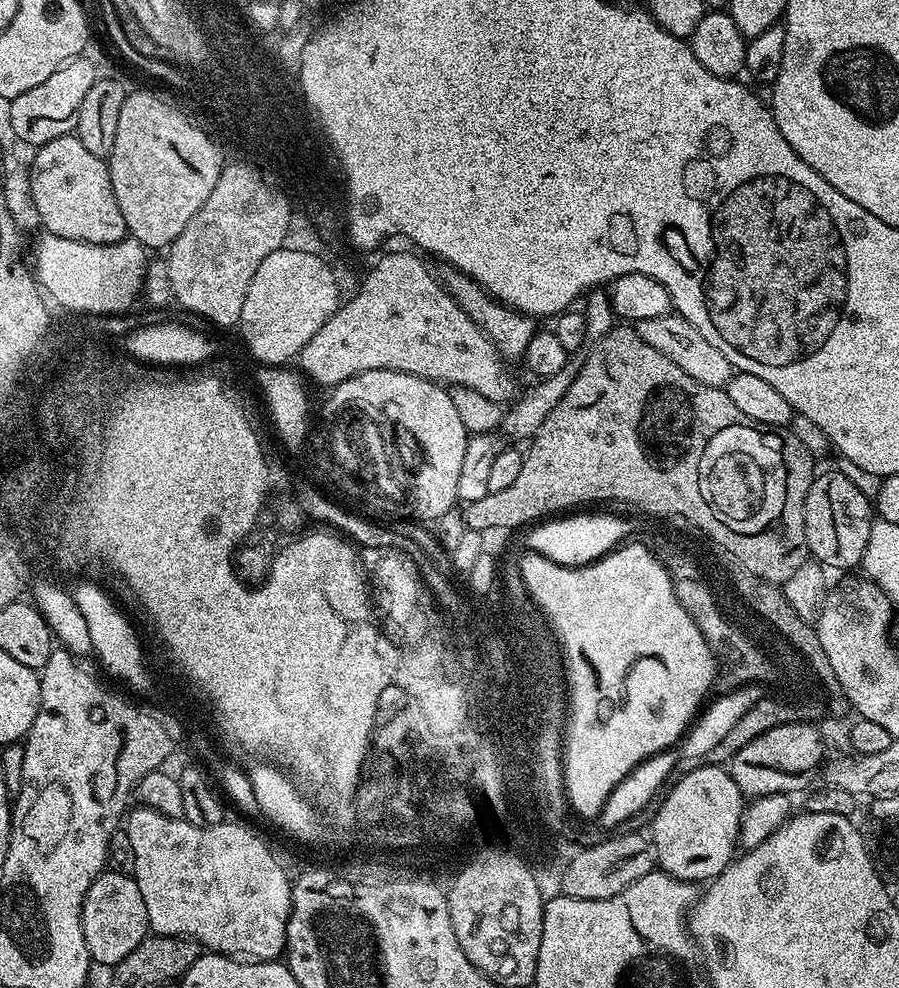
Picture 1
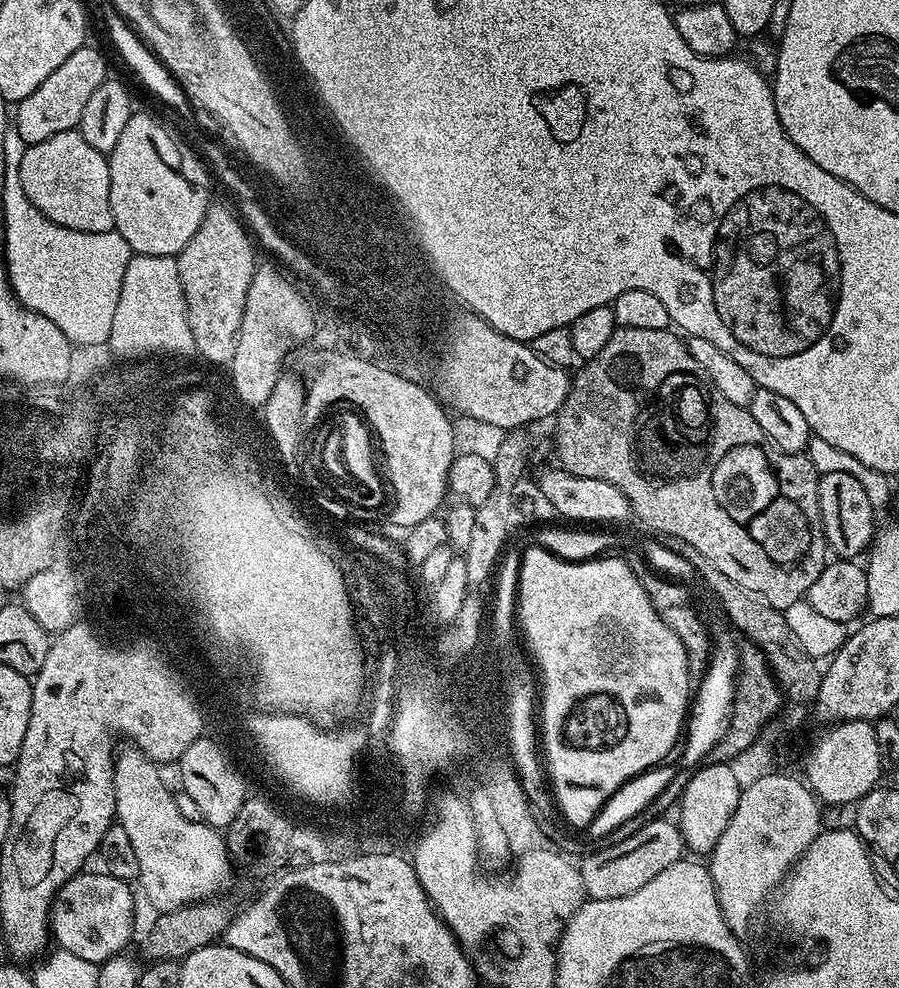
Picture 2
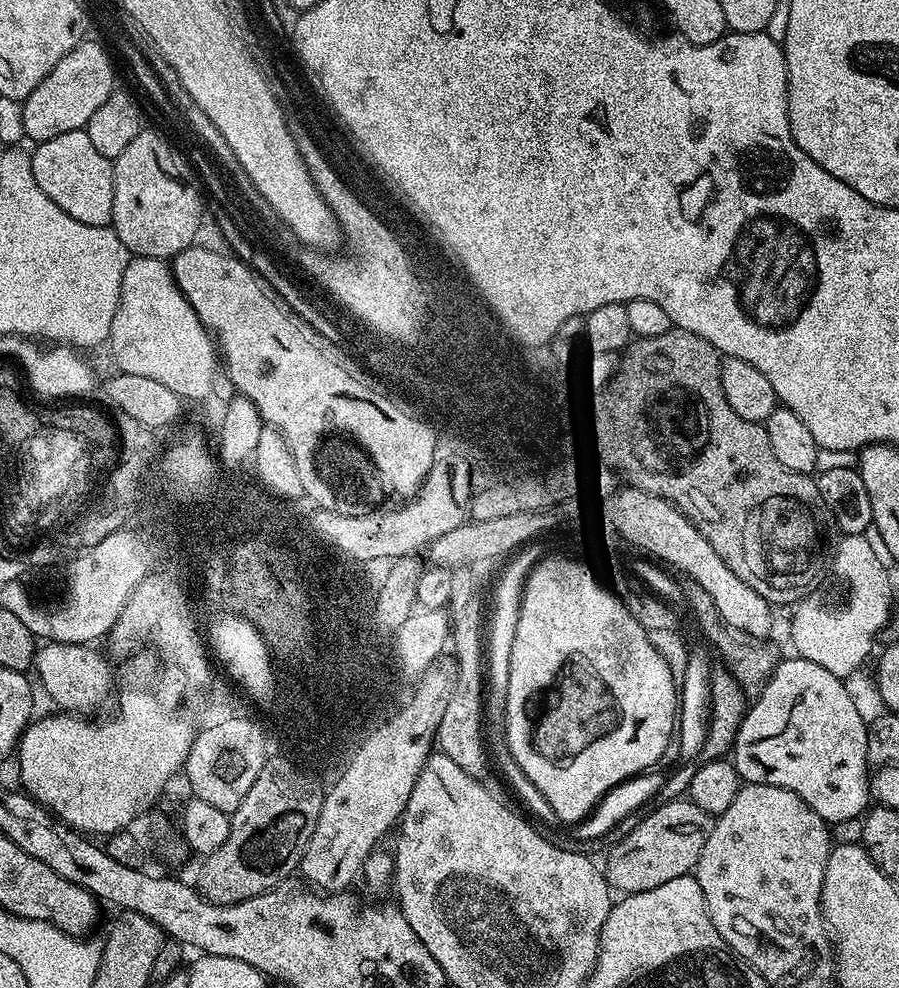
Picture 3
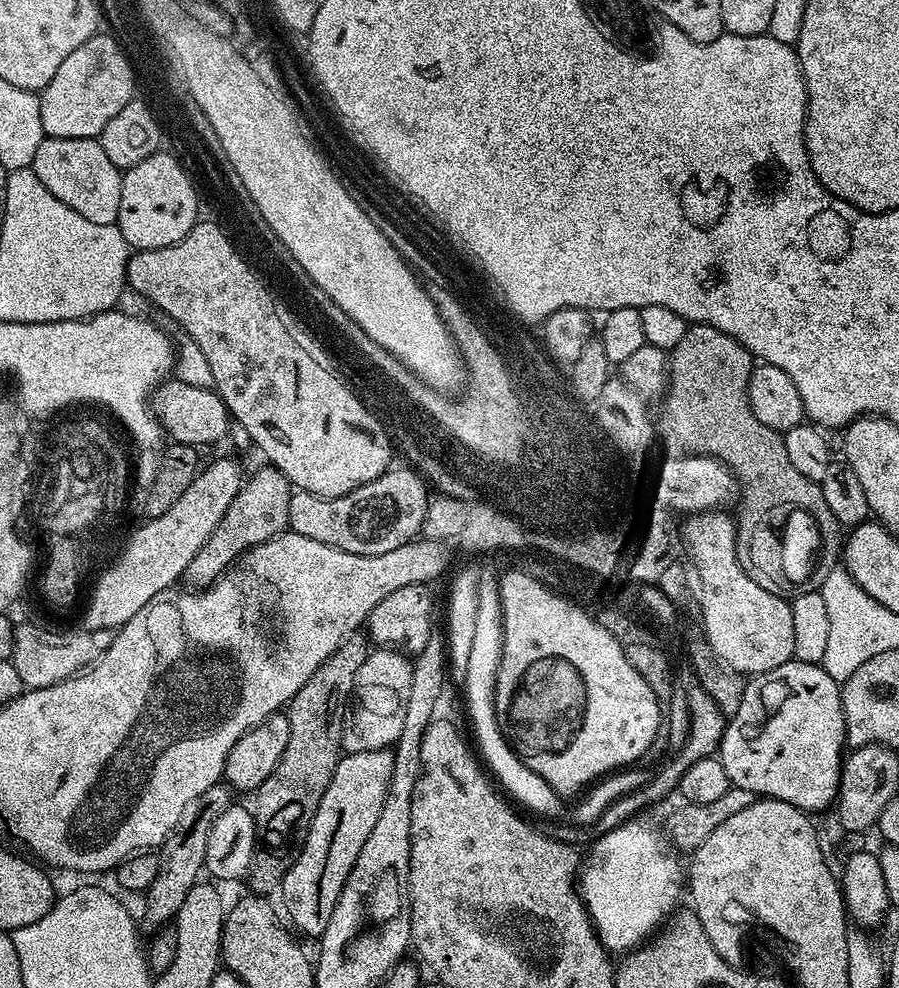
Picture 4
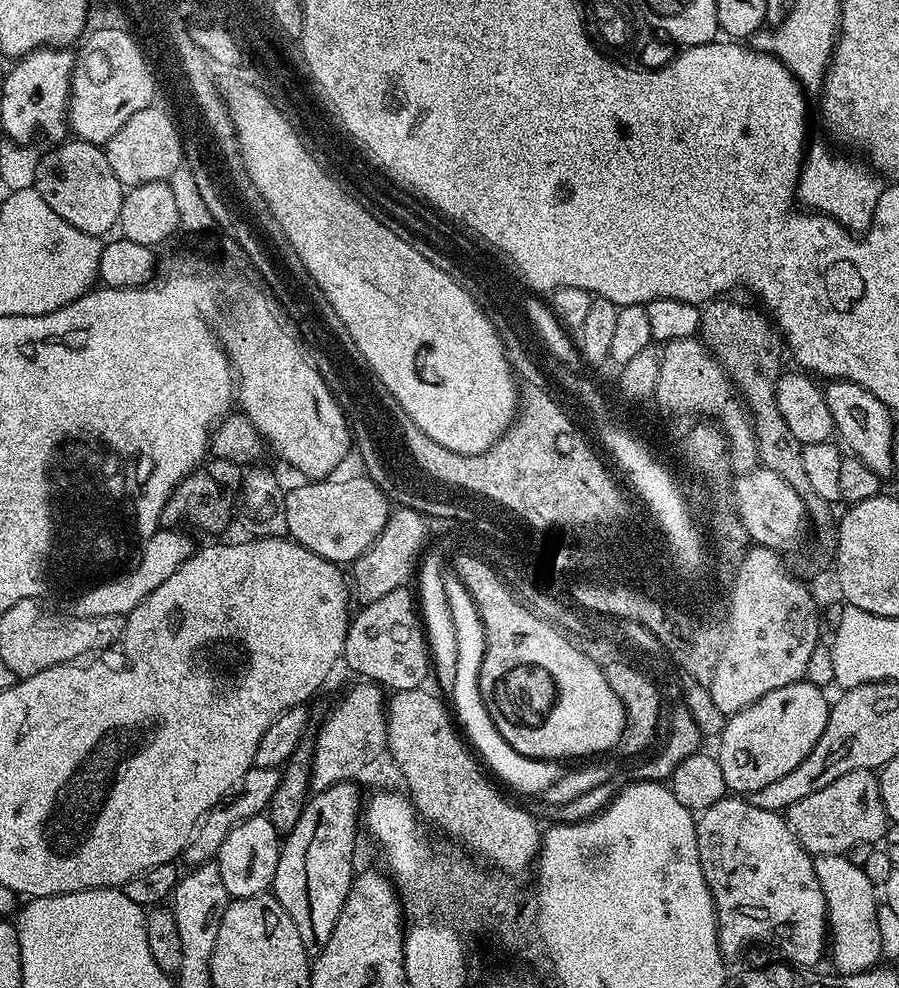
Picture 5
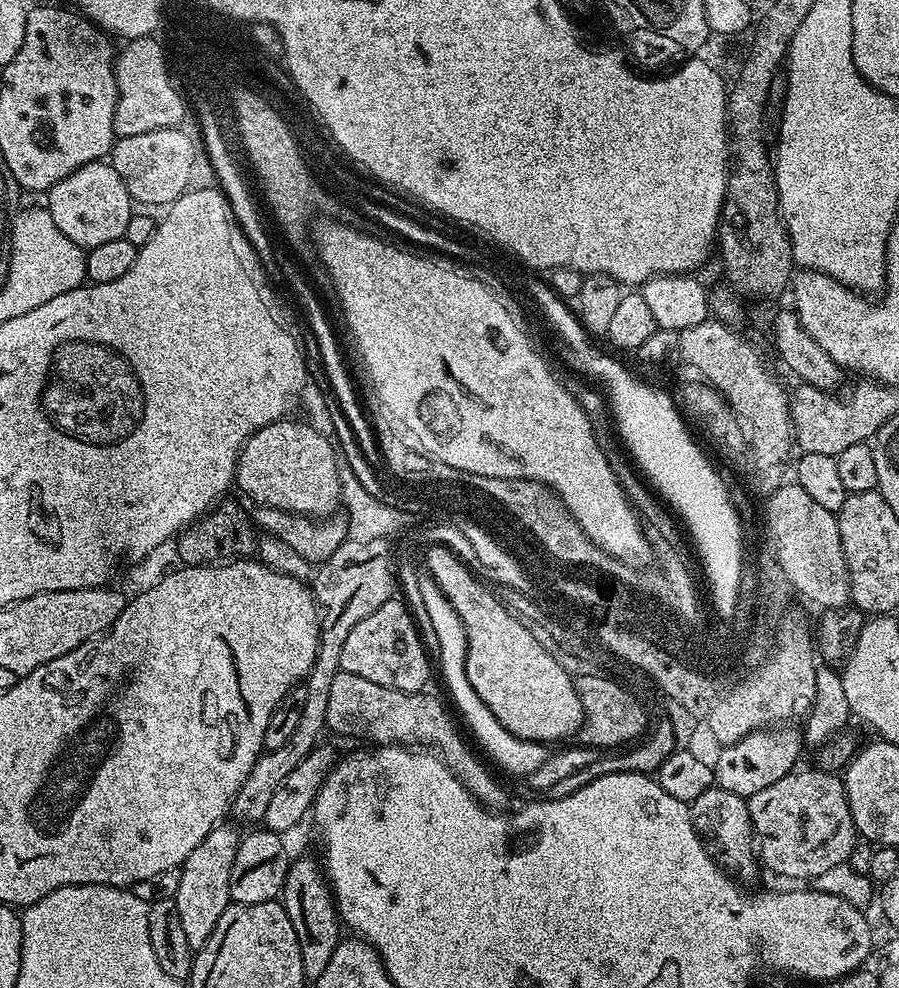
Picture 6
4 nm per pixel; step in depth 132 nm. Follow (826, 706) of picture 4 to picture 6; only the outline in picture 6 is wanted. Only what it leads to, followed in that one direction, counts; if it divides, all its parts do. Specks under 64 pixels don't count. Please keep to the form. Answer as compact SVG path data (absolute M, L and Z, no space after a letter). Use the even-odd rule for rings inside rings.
M792 726L760 728L736 744L721 747L720 757L714 767L715 783L722 790L730 790L745 798L758 794L758 790L766 790L770 782L778 782L778 778L797 767L800 746L802 747L801 733L796 733Z

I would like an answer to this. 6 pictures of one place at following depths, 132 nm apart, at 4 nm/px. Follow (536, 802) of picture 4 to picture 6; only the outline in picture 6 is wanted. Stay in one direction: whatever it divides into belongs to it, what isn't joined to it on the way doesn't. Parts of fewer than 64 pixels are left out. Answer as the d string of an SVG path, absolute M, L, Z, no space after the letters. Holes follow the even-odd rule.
M424 569L420 578L420 590L424 596L424 602L428 606L425 613L426 622L429 622L432 632L436 638L438 648L438 664L440 674L446 686L446 690L460 712L465 724L475 735L475 740L481 748L504 770L520 776L527 777L528 774L538 770L550 755L549 747L541 741L518 739L510 734L508 730L497 718L490 713L489 707L486 706L481 698L478 697L474 686L471 686L465 672L465 656L468 653L468 639L465 636L465 628L462 626L461 619L453 607L450 606L449 600L441 592L441 588L434 582L433 576L427 569Z

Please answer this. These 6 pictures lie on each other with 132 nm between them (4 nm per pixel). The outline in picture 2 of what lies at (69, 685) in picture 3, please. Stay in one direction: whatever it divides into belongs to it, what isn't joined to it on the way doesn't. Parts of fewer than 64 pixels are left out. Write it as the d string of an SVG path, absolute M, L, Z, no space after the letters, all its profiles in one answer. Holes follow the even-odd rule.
M128 746L115 753L112 781L114 782L114 798L116 799L115 819L126 830L134 845L134 854L138 858L140 878L139 887L144 887L144 896L156 907L157 913L173 912L185 908L188 904L196 904L199 900L215 897L232 880L234 860L228 854L225 837L215 828L200 820L182 818L182 810L178 810L175 795L164 789L164 780L160 777L161 769L149 760L139 748Z

